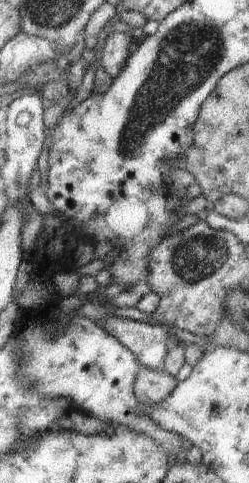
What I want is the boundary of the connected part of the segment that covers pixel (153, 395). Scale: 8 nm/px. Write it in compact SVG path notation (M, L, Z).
M144 366L139 371L137 383L135 383L135 393L143 403L159 405L177 389L179 384L178 376Z

